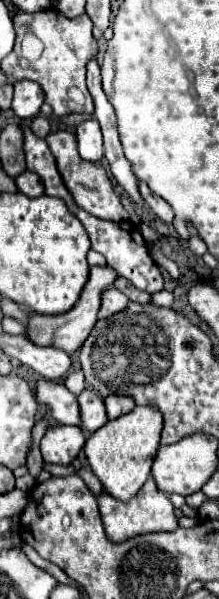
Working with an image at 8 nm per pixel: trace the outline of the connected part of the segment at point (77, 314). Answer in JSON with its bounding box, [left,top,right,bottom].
[27,267,117,353]

